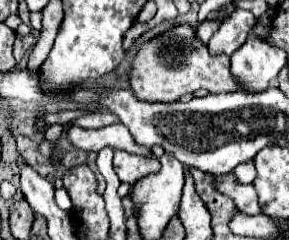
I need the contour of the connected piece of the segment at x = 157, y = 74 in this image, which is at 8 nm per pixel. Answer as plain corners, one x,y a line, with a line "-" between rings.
188,24
176,26
168,34
162,34
144,44
134,58
130,82
132,82
132,92
140,100
152,103
175,102
183,95
192,94
200,88
208,90
210,94
238,90
238,82
234,82
234,76
230,72
228,56
226,54
212,56

